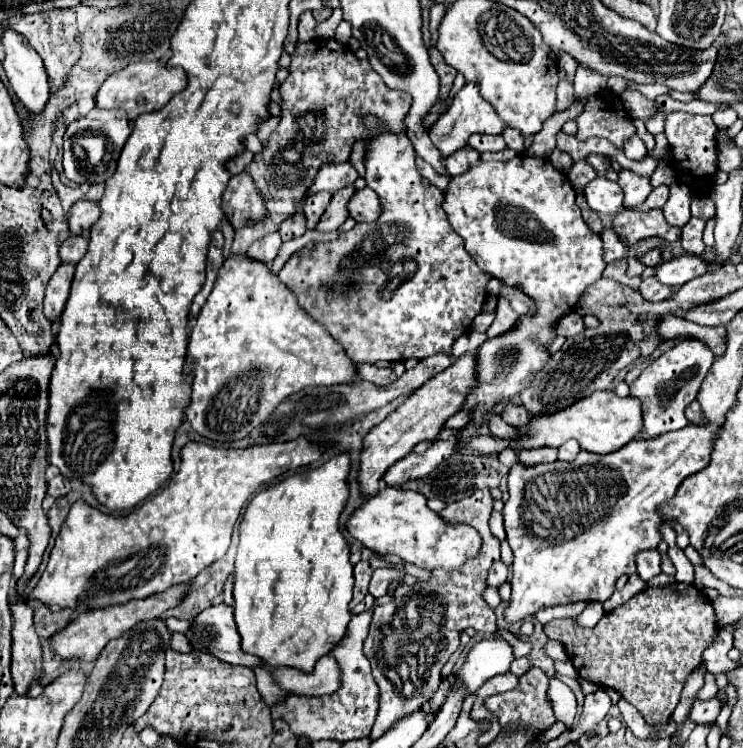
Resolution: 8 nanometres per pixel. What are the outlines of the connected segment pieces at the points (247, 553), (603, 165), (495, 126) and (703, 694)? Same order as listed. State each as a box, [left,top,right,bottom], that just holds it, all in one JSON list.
[[233,451,353,671],[585,153,611,177],[429,83,505,159],[697,671,719,699]]

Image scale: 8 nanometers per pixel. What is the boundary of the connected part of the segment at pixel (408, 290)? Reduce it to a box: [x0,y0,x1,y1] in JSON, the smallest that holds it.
[279,131,491,363]

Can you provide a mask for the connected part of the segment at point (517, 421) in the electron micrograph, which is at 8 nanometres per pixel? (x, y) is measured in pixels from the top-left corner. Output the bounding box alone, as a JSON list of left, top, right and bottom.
[501,403,529,427]

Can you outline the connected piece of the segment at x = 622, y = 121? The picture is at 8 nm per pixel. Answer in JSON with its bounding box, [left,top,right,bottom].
[575,91,637,149]

